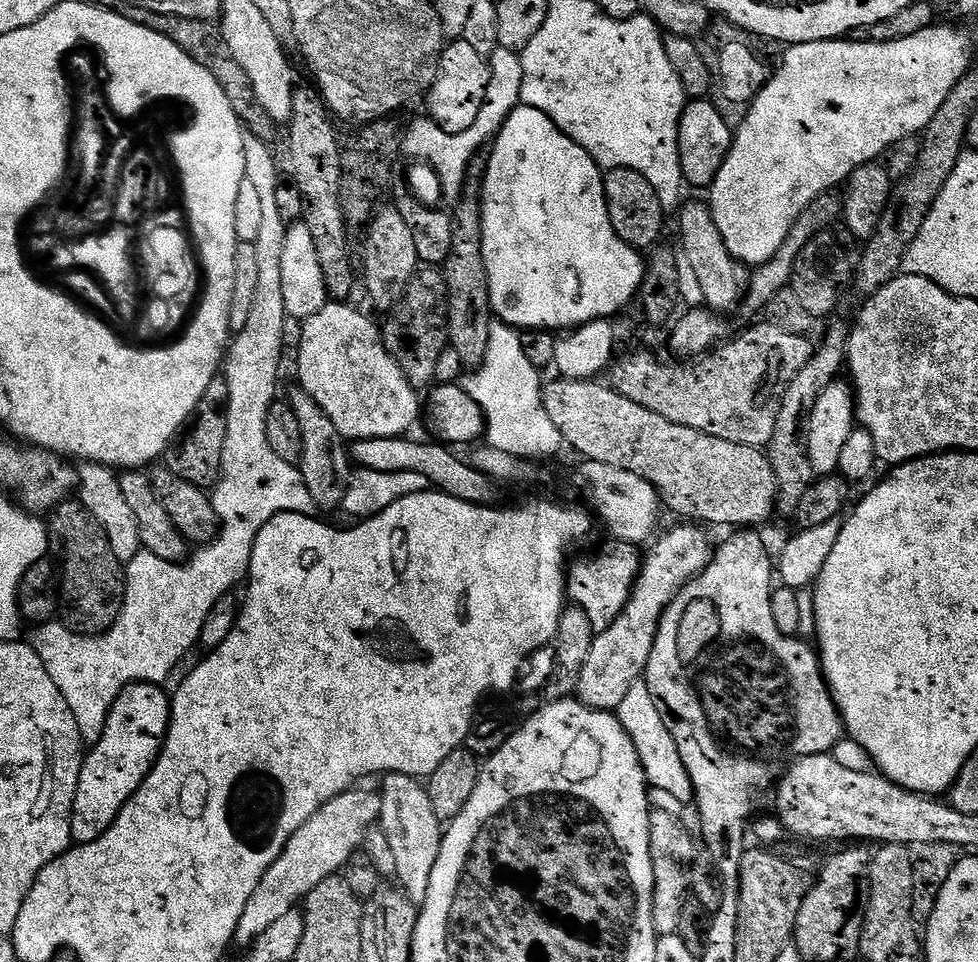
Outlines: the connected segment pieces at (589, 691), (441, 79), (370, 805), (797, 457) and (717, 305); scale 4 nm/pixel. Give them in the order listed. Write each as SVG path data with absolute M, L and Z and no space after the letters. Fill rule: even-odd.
M692 522L677 525L664 537L661 535L651 545L653 548L646 552L640 573L636 575L636 583L632 585L632 597L628 599L622 614L618 614L618 618L604 632L596 633L590 646L590 658L586 658L586 666L582 666L582 678L578 678L575 691L580 703L587 708L597 708L600 712L619 709L630 686L634 686L634 682L644 675L665 610L695 576L702 575L712 561L714 543L704 533L707 531Z
M462 38L453 39L441 54L438 74L426 93L427 115L451 136L470 130L470 126L474 126L475 120L478 119L478 114L482 114L491 77L492 70L486 57L478 54L478 50L470 46L470 42Z
M375 791L344 792L338 798L326 802L302 830L298 830L286 842L280 857L272 863L270 870L262 874L258 890L250 894L246 910L236 927L235 943L250 946L266 930L266 926L278 922L285 914L297 911L298 905L328 876L335 876L346 866L353 854L364 847L364 835L377 827L380 818L380 797Z
M832 324L824 336L824 345L819 345L818 351L812 355L810 362L798 370L794 382L786 390L782 398L782 406L778 414L778 422L774 422L774 438L770 438L766 455L770 466L774 470L776 491L778 493L778 508L782 513L795 513L798 502L802 502L802 494L811 486L814 479L812 463L808 457L808 445L805 440L808 415L814 410L814 402L826 390L826 386L837 383L839 372L846 368L846 345L850 335L849 325Z
M704 202L688 204L678 214L678 221L682 260L687 271L689 268L696 275L697 282L700 283L700 292L705 300L703 303L717 314L728 314L728 311L739 300L741 303L742 280L740 284L740 276L736 273L738 262L732 257L730 250L726 250L726 242L722 242L722 234L718 234L718 226L712 217L711 207ZM682 247L684 247L684 252Z

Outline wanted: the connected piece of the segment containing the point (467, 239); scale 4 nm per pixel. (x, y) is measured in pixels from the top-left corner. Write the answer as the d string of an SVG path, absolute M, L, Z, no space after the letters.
M483 155L472 157L472 163L468 166L468 180L465 183L464 194L460 197L460 203L455 205L452 217L452 237L450 238L450 258L442 265L444 274L444 288L446 289L446 307L448 309L448 342L450 347L458 350L458 358L462 358L465 369L475 370L480 367L486 358L486 346L490 346L490 326L494 323L494 313L490 302L490 282L486 274L486 258L482 254L482 188L479 183L483 181L486 171L486 160Z

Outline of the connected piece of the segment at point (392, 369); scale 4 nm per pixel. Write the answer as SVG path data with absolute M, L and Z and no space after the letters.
M330 302L303 321L300 353L296 356L299 387L326 410L326 418L338 426L338 434L345 441L403 437L421 419L421 397L386 350L378 324L352 306L348 302Z

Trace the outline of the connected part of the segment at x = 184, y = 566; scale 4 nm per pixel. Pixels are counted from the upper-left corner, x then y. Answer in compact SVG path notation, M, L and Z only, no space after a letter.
M245 131L244 133L244 157L246 158L245 177L253 186L258 189L258 202L263 207L263 221L258 226L258 238L255 245L258 250L258 294L254 298L254 306L250 309L250 318L246 322L246 326L242 326L242 330L235 333L231 337L230 343L226 349L226 359L222 365L222 376L228 379L228 408L226 407L226 415L228 417L228 429L226 430L226 446L224 447L224 461L222 462L222 470L220 471L220 479L215 485L214 491L211 493L212 505L216 511L216 517L220 519L221 529L215 540L211 541L207 546L200 546L191 553L190 558L183 562L175 560L163 560L158 558L158 554L150 554L141 550L126 566L126 583L124 585L124 608L120 612L120 617L116 623L106 632L101 632L99 636L82 636L72 631L67 624L63 622L49 622L39 625L35 629L36 633L30 637L30 643L38 654L38 658L42 658L42 666L46 666L46 674L50 674L50 678L54 678L54 686L58 686L58 690L62 690L62 698L66 698L66 706L70 706L70 714L74 714L74 722L78 722L78 734L82 734L85 745L91 746L99 742L102 734L106 730L106 718L110 714L110 710L114 706L114 702L122 694L122 690L126 690L131 684L159 684L165 683L164 679L175 670L180 664L180 659L191 650L197 647L200 635L202 634L202 626L206 622L206 618L214 610L214 606L222 599L223 596L229 595L233 591L232 587L236 583L243 581L248 575L248 567L250 566L250 558L254 550L254 542L258 538L258 534L262 530L262 526L266 526L266 522L270 522L270 518L274 518L280 512L303 512L305 514L313 511L312 495L306 486L306 482L302 478L299 467L296 464L286 462L282 458L278 458L278 454L274 454L274 450L270 446L270 442L266 438L266 418L272 404L277 403L276 383L280 380L280 351L284 348L284 320L289 319L286 310L286 302L282 298L282 246L286 246L286 234L288 233L288 225L282 222L282 218L278 214L278 202L274 198L274 186L278 179L276 173L276 160L272 157L269 145L262 138L258 138L254 134Z

